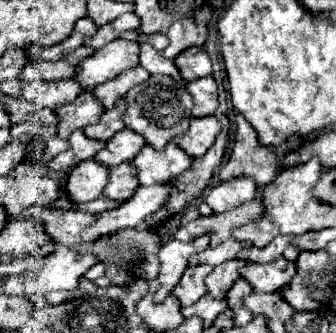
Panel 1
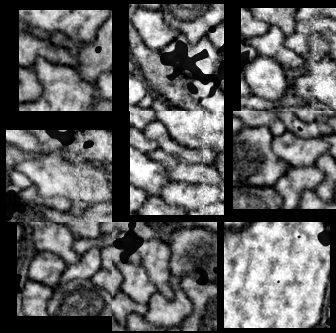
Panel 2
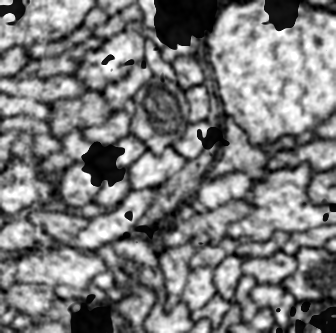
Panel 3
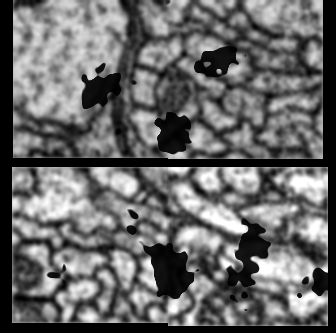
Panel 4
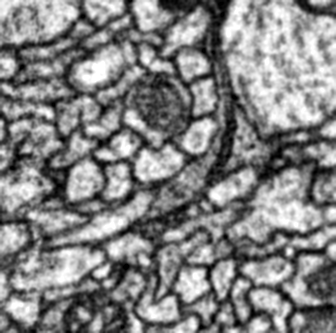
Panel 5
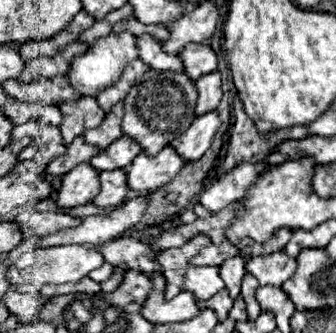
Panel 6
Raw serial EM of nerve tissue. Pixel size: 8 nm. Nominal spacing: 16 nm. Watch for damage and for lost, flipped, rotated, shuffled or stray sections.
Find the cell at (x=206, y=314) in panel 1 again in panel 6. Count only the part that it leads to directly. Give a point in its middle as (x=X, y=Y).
(x=221, y=303)

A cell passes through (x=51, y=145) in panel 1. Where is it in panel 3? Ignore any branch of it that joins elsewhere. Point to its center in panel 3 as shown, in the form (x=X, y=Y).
(x=44, y=145)

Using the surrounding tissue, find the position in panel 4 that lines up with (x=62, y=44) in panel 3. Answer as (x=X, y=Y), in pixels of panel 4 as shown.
(x=268, y=40)

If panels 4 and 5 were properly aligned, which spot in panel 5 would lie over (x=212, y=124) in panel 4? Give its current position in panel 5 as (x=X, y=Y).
(x=110, y=132)

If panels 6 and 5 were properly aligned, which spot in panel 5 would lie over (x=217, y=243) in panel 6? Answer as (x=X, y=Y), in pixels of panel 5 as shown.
(x=214, y=241)

